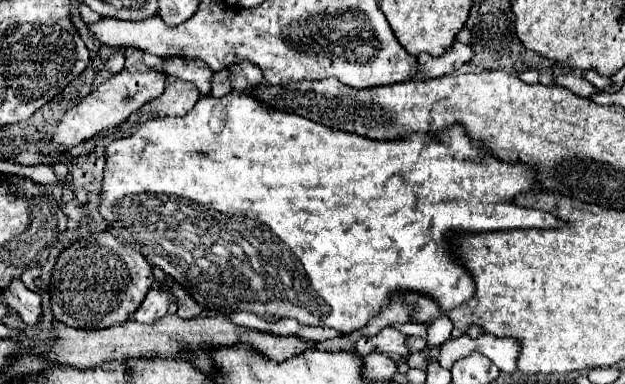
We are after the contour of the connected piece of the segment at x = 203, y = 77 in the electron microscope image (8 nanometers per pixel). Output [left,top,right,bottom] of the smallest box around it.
[164,59,214,95]

